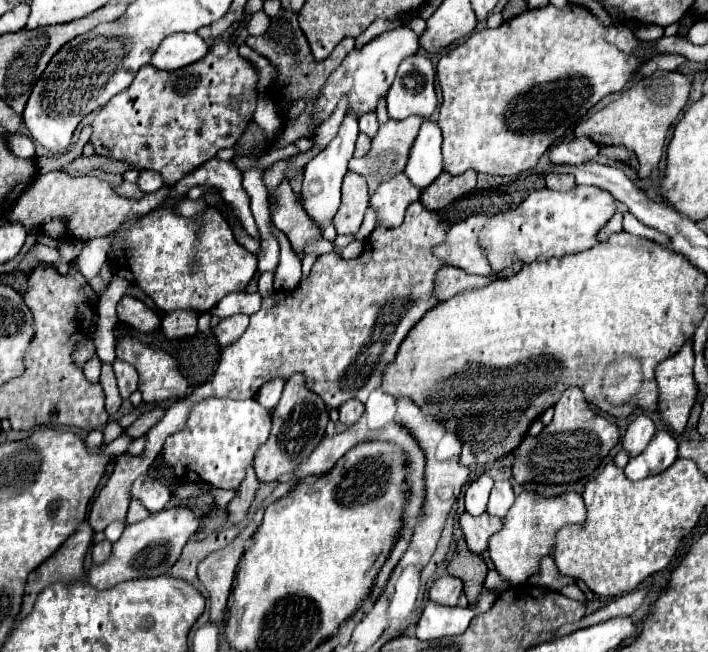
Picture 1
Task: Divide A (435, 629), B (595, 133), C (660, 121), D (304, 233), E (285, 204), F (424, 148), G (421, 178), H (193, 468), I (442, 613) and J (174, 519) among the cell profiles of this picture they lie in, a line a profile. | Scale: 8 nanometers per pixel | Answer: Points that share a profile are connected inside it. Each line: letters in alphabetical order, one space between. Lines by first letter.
A I
B C
D E
F G
H
J

